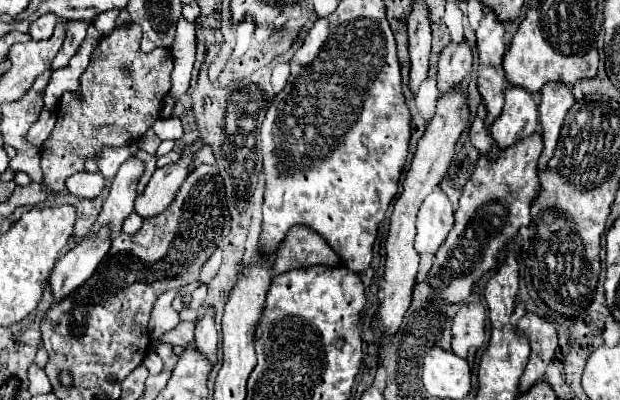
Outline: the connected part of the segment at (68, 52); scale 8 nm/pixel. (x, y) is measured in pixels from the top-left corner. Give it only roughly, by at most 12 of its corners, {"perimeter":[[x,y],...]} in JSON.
{"perimeter":[[67,20],[65,42],[51,70],[63,68],[81,46],[89,20]]}

